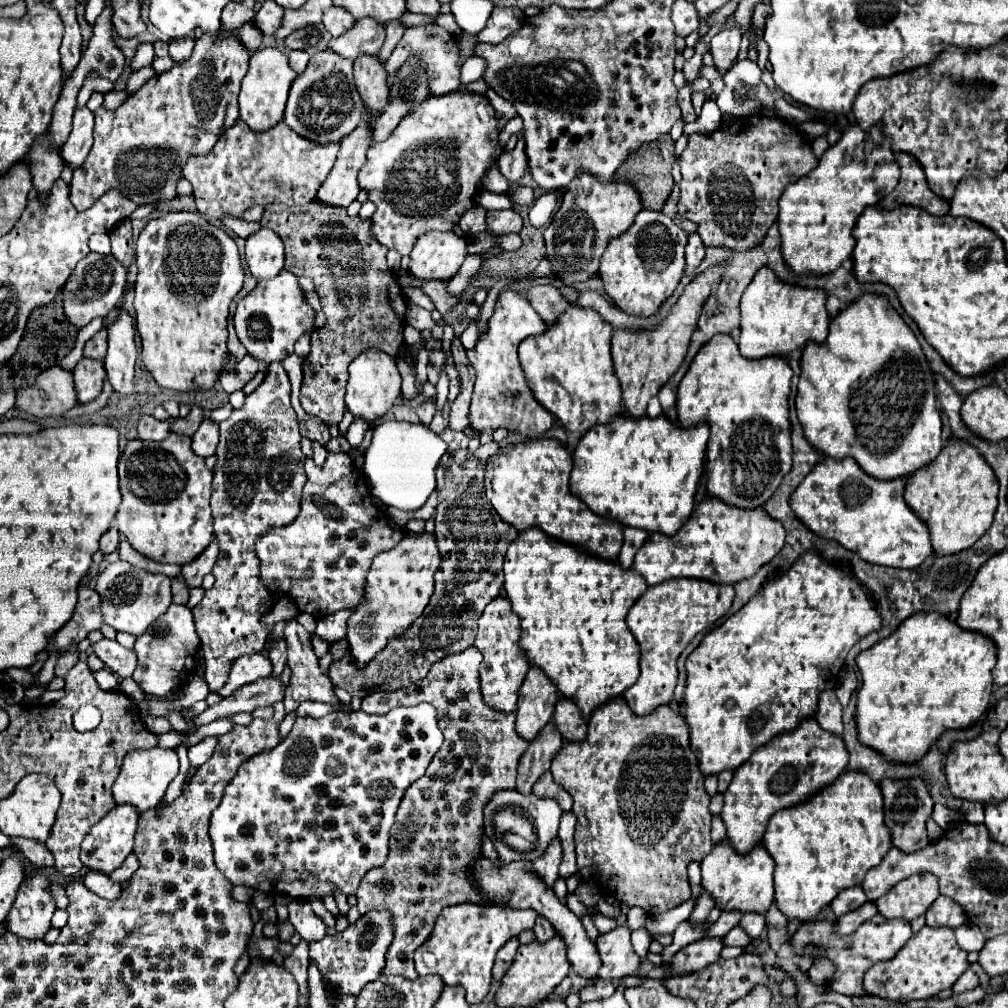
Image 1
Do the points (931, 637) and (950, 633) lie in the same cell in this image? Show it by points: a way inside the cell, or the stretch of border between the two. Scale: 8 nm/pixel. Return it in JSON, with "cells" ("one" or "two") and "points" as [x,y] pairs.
{"cells":"one","points":[[939,633]]}

